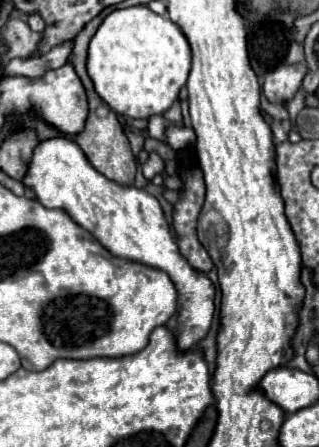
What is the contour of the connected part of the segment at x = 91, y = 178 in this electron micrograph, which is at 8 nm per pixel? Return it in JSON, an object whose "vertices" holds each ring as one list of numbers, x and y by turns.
{"vertices":[[53,137,53,139,41,141,33,151,31,165,29,165,29,171,23,181,29,189,33,189,33,193,37,195,37,199,43,207,63,209,77,225,81,225,85,231,89,231,111,255,125,259,125,261,135,261,135,263,141,263,147,267,157,267,171,277,171,281,179,293,179,299,177,299,179,329,175,331,175,343,177,343,179,351,191,351,191,349,195,349,195,345,201,339,207,337,211,321,213,321,213,295,215,295,213,291,215,291,215,287,205,273,193,269,187,263,187,259,181,255,181,251,169,231,169,223,165,219,165,213,163,213,159,201,151,193,147,193,145,189,137,189,137,187,123,187,115,181,105,179,101,173,97,173,91,167,91,163,83,155,83,151,79,149,79,145,67,137]]}

